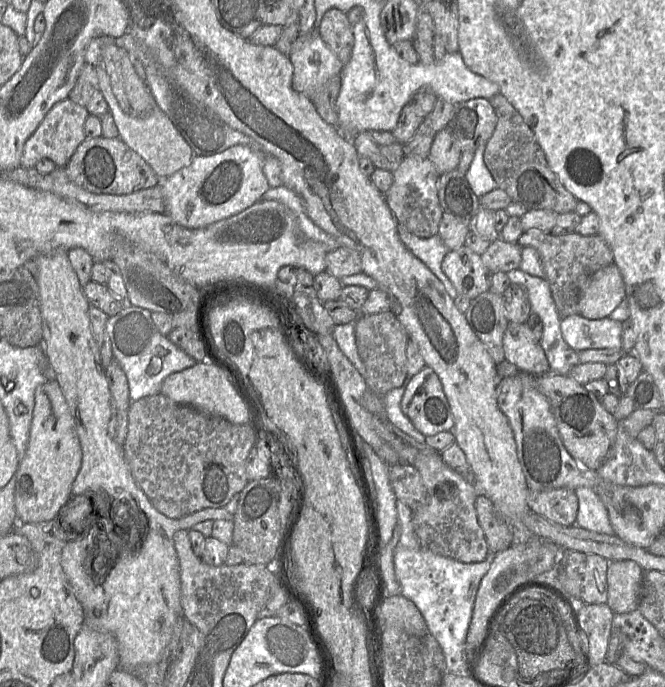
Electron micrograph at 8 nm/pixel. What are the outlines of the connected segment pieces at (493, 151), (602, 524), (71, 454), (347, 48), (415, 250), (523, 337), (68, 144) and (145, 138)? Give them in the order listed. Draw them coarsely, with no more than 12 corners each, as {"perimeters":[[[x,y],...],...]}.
{"perimeters":[[[501,93],[484,162],[528,210],[574,211],[534,132]],[[590,488],[575,489],[576,525],[615,535],[608,511]],[[56,379],[35,391],[16,472],[20,523],[57,518],[82,463]],[[329,9],[319,33],[345,65],[354,46],[346,13]],[[402,224],[402,243],[437,276],[454,300],[456,288],[441,268],[450,250],[440,236],[420,238]],[[509,321],[505,359],[539,376],[549,362],[527,323]],[[66,98],[24,145],[19,167],[64,168],[86,139],[87,108]],[[102,64],[95,66],[119,138],[160,179],[190,165],[194,153],[155,107],[125,113]]]}

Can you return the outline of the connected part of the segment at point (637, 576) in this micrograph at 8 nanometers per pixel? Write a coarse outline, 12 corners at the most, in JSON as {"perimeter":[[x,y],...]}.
{"perimeter":[[632,560],[607,568],[613,613],[638,609],[644,570]]}

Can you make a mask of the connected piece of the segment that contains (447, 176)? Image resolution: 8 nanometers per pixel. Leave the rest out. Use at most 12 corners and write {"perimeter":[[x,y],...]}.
{"perimeter":[[441,174],[443,213],[470,227],[481,205],[465,174]]}

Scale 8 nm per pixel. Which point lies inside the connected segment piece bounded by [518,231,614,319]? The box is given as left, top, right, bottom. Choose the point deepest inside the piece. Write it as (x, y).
(568, 260)

